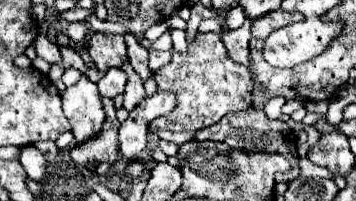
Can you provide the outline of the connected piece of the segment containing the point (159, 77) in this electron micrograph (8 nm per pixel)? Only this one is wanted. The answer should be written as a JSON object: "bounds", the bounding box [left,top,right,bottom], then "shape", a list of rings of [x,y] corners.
{"bounds":[149,33,253,133],"shape":[[[199,33],[185,55],[173,51],[171,61],[157,69],[153,73],[153,79],[161,91],[175,93],[177,107],[169,115],[153,119],[149,123],[151,133],[157,133],[161,129],[197,131],[217,123],[225,113],[251,107],[253,81],[249,69],[229,57],[219,33]]]}

